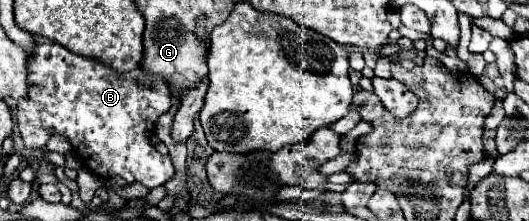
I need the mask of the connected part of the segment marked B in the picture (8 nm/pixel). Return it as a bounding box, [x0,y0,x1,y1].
[17,36,175,190]

